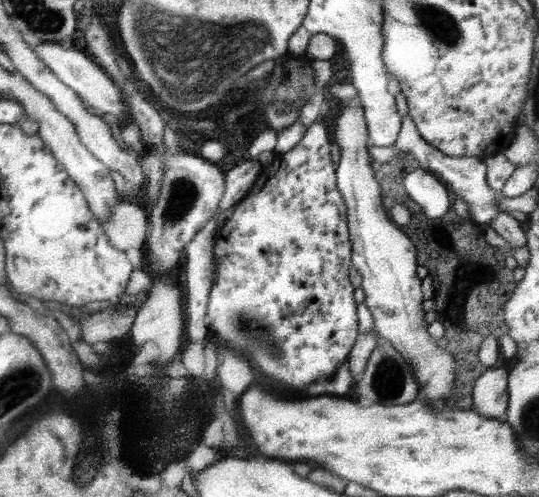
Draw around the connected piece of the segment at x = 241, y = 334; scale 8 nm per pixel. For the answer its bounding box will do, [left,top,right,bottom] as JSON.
[207,112,359,390]

